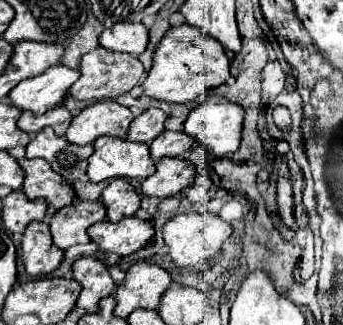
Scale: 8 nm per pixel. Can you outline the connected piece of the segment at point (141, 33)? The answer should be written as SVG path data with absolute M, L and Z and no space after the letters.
M132 22L114 24L112 28L100 34L100 46L140 56L148 46L148 30L144 24L132 24Z

